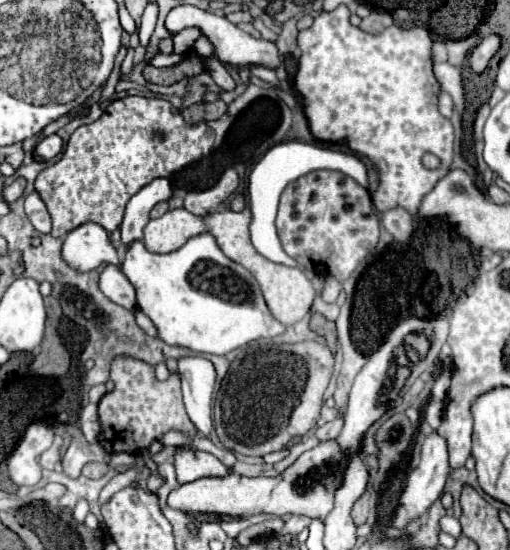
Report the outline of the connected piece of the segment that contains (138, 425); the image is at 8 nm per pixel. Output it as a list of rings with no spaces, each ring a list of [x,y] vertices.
[[[117,356],[111,364],[111,380],[115,382],[115,390],[105,394],[99,402],[99,418],[101,426],[113,428],[113,436],[103,434],[103,444],[111,448],[115,440],[115,452],[141,452],[145,450],[153,440],[157,440],[161,434],[169,430],[181,430],[185,434],[195,434],[195,426],[191,424],[181,396],[181,384],[179,376],[171,374],[169,380],[159,382],[155,378],[155,368],[141,360],[131,360],[127,356]]]

